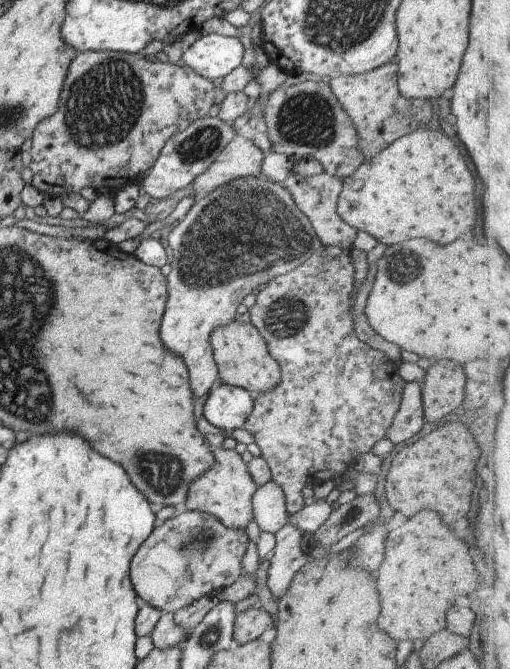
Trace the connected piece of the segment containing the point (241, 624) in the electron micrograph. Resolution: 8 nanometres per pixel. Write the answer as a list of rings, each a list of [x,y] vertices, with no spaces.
[[[257,605],[237,614],[232,626],[233,644],[245,644],[256,639],[264,630],[271,628],[273,624],[269,615]]]

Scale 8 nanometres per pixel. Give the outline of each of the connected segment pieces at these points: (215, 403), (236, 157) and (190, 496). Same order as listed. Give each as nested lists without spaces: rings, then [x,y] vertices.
[[[220,383],[205,400],[203,418],[211,426],[229,434],[243,427],[247,416],[251,414],[252,400],[253,395],[243,388]]]
[[[235,134],[234,138],[221,150],[221,153],[209,164],[205,172],[201,172],[181,194],[190,194],[200,200],[231,180],[248,178],[259,174],[264,155],[253,144],[245,140],[245,136]]]
[[[222,447],[212,449],[215,458],[213,466],[209,466],[209,470],[205,470],[188,484],[183,503],[190,511],[210,514],[227,528],[243,529],[252,519],[251,496],[257,486],[249,476],[247,464],[237,452]]]

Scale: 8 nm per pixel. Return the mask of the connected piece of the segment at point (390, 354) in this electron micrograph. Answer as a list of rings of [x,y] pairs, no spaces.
[[[376,263],[369,268],[364,281],[356,293],[356,298],[352,305],[352,328],[360,342],[367,344],[372,350],[381,352],[389,358],[389,360],[395,362],[396,365],[399,366],[403,363],[399,353],[399,347],[382,339],[373,329],[371,329],[371,327],[369,327],[369,323],[365,317],[365,302],[367,296],[369,296],[369,291],[371,290],[376,268]]]

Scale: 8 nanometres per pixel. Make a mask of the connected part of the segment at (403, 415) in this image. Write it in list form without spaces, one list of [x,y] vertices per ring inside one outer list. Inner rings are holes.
[[[417,381],[405,384],[402,391],[399,407],[385,430],[385,439],[388,439],[398,448],[421,430],[424,423],[424,413],[421,408],[420,387]]]

